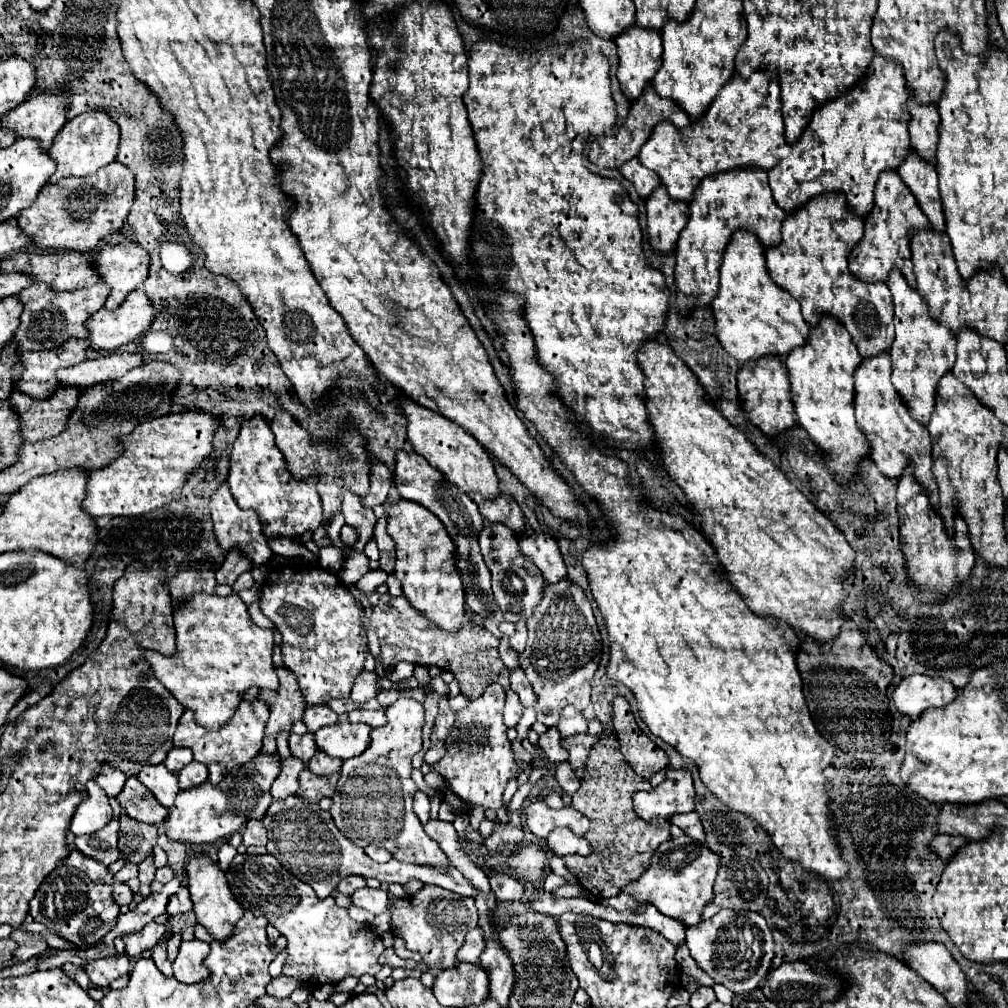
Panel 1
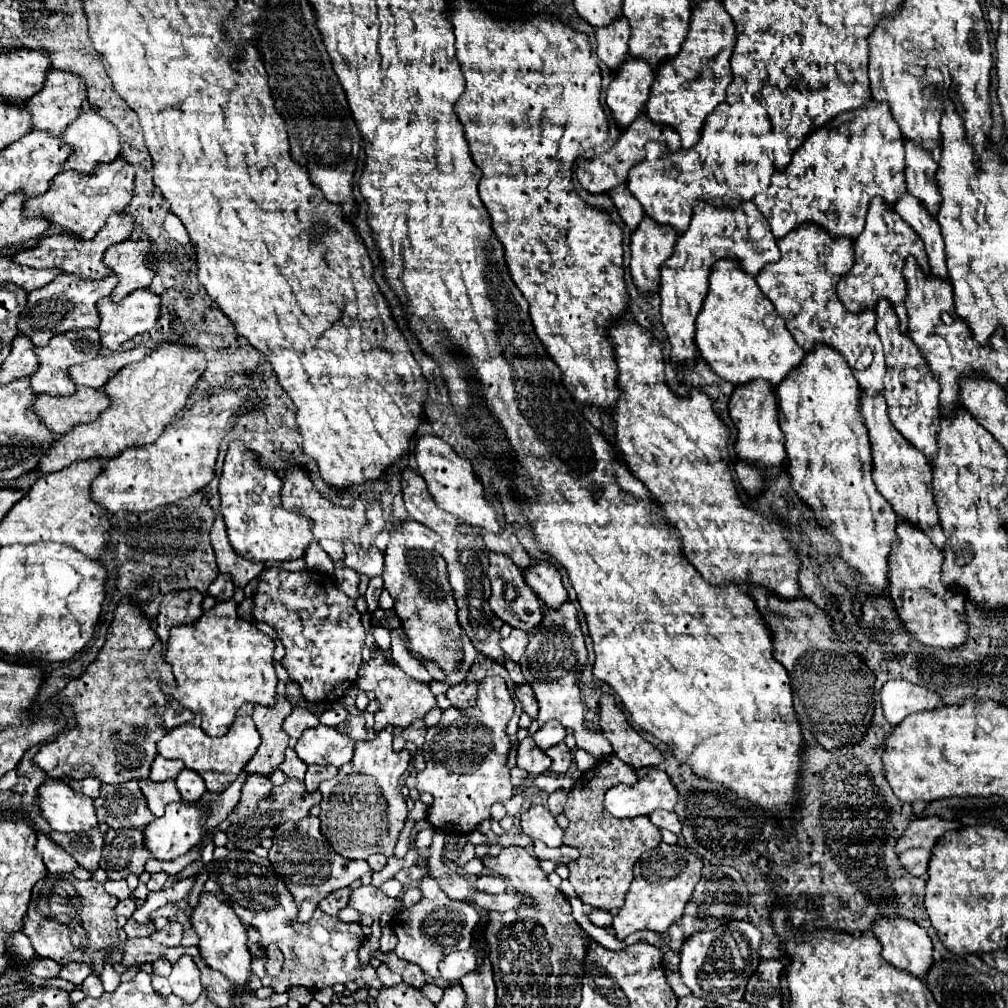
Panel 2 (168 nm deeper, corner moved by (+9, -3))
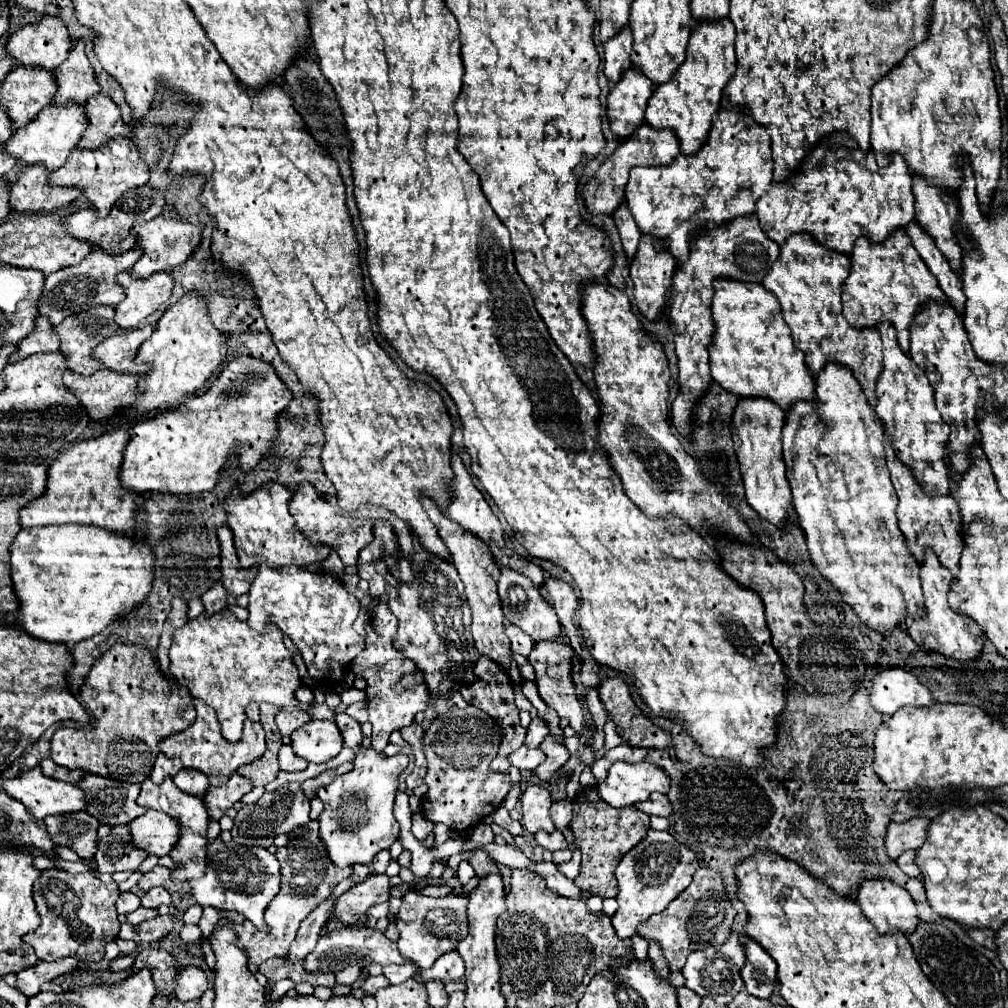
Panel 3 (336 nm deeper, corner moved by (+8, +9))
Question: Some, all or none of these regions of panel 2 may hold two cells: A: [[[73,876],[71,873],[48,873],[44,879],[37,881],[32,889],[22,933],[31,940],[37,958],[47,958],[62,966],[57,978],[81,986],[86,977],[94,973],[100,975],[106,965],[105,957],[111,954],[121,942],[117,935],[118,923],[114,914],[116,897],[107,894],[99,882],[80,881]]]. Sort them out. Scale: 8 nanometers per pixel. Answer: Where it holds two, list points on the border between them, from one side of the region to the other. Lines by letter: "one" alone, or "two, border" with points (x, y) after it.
A: two, border (62, 966), (76, 961), (88, 964), (94, 972)

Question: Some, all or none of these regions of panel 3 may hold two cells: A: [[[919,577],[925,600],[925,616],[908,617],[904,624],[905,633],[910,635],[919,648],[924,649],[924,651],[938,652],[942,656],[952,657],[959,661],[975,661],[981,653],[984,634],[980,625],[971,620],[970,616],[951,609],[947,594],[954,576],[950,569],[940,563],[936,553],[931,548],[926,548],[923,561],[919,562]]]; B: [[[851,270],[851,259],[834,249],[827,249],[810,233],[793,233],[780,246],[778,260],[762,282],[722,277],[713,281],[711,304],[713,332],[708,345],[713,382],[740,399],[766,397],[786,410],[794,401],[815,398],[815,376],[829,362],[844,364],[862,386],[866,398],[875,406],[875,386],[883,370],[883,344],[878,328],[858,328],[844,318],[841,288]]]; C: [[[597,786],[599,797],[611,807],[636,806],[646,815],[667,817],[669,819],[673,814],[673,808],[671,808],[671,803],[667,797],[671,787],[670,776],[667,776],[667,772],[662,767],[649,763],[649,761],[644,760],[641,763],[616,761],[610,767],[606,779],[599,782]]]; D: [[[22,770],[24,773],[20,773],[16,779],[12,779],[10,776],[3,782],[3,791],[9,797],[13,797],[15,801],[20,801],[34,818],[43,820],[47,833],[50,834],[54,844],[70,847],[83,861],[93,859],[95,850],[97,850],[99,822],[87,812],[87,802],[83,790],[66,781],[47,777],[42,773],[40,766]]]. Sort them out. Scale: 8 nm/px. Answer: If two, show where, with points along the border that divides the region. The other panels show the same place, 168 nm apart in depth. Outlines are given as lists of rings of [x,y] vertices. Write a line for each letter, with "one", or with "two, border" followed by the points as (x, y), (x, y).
A: one
B: two, border (761, 282), (777, 299), (793, 344), (802, 353), (806, 367), (814, 376)
C: two, border (666, 795), (655, 791), (647, 799), (635, 805)
D: two, border (86, 812), (77, 810), (75, 812), (49, 814), (42, 819)

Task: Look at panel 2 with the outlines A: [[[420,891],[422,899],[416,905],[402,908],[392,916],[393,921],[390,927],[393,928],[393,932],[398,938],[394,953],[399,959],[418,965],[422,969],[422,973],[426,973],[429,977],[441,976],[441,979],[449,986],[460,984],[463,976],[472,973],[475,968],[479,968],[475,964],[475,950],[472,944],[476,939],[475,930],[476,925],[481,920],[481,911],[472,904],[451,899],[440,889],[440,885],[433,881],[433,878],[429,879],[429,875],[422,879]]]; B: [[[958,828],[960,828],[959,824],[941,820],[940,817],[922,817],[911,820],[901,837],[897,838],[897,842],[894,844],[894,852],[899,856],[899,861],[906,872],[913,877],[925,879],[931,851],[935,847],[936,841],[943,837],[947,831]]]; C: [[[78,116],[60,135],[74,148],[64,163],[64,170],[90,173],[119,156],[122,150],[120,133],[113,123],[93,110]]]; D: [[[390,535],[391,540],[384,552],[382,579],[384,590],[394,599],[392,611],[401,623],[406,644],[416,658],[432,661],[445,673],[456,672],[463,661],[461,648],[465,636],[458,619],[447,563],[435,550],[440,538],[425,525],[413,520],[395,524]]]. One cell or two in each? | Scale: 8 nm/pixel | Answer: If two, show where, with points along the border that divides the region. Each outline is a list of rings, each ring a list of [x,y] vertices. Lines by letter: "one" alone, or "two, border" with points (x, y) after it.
A: two, border (471, 947), (451, 952), (442, 959), (437, 966), (440, 975)
B: two, border (930, 851), (926, 848), (913, 847), (905, 850), (899, 856)
C: one
D: one

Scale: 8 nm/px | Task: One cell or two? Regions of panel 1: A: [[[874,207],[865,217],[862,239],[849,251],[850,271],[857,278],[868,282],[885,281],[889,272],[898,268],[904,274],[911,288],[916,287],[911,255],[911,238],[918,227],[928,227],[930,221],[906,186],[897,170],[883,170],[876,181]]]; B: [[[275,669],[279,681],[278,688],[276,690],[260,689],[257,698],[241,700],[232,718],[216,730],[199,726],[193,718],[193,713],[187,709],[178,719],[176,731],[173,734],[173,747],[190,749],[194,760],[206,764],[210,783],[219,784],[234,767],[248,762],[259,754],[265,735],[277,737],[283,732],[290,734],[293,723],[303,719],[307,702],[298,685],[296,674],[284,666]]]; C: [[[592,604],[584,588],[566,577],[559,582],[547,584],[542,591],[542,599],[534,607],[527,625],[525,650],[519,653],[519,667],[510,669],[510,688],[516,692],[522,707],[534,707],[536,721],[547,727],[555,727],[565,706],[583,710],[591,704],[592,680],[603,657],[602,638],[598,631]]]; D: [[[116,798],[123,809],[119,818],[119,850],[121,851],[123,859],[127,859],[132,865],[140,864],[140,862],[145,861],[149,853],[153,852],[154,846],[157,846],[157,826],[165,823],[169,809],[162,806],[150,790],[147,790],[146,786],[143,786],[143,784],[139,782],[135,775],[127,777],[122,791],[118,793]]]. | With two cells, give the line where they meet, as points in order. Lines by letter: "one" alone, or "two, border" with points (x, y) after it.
A: one
B: two, border (257, 697), (269, 706), (269, 715), (264, 728), (265, 734)
C: two, border (519, 667), (529, 681), (536, 696), (533, 706)
D: two, border (123, 810), (130, 817), (138, 821), (152, 823), (156, 827)

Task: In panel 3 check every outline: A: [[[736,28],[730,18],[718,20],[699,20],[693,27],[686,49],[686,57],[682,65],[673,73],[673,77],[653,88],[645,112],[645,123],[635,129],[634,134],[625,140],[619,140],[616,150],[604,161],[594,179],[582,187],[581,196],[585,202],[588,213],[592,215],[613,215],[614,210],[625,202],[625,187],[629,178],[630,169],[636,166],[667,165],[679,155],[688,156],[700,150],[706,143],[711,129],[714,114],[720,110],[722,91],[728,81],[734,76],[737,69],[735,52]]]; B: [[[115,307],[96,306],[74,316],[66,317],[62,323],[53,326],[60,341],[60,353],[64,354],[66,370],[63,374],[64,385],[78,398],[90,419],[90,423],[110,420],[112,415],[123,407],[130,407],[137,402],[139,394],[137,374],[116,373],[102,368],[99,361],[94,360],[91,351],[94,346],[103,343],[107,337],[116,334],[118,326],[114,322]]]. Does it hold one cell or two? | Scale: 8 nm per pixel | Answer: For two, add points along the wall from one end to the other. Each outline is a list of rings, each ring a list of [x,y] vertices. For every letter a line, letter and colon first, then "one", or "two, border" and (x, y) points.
A: two, border (645, 122), (655, 128), (669, 128), (678, 139), (681, 154)
B: two, border (101, 368), (87, 375), (67, 370)

